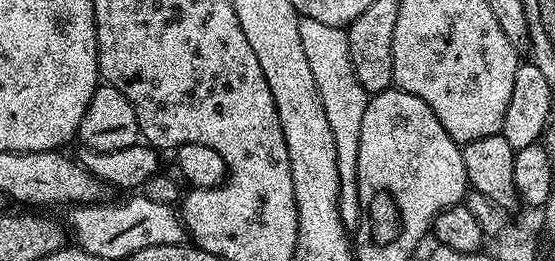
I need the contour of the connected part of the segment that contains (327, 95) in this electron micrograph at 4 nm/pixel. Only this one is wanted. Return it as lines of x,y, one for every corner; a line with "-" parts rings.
307,16
301,17
298,25
300,42
304,45
304,54
308,57
308,67
312,69
312,78
316,80
320,92
320,102
324,102
324,115
328,118
328,127
332,130
332,139
336,141
336,168
340,174
340,218
345,228
354,230
362,218
356,158
360,158
360,126
364,119
368,94
364,86
360,86
356,70
352,70
352,54
348,50
346,28
328,26
328,22
316,22
316,18

